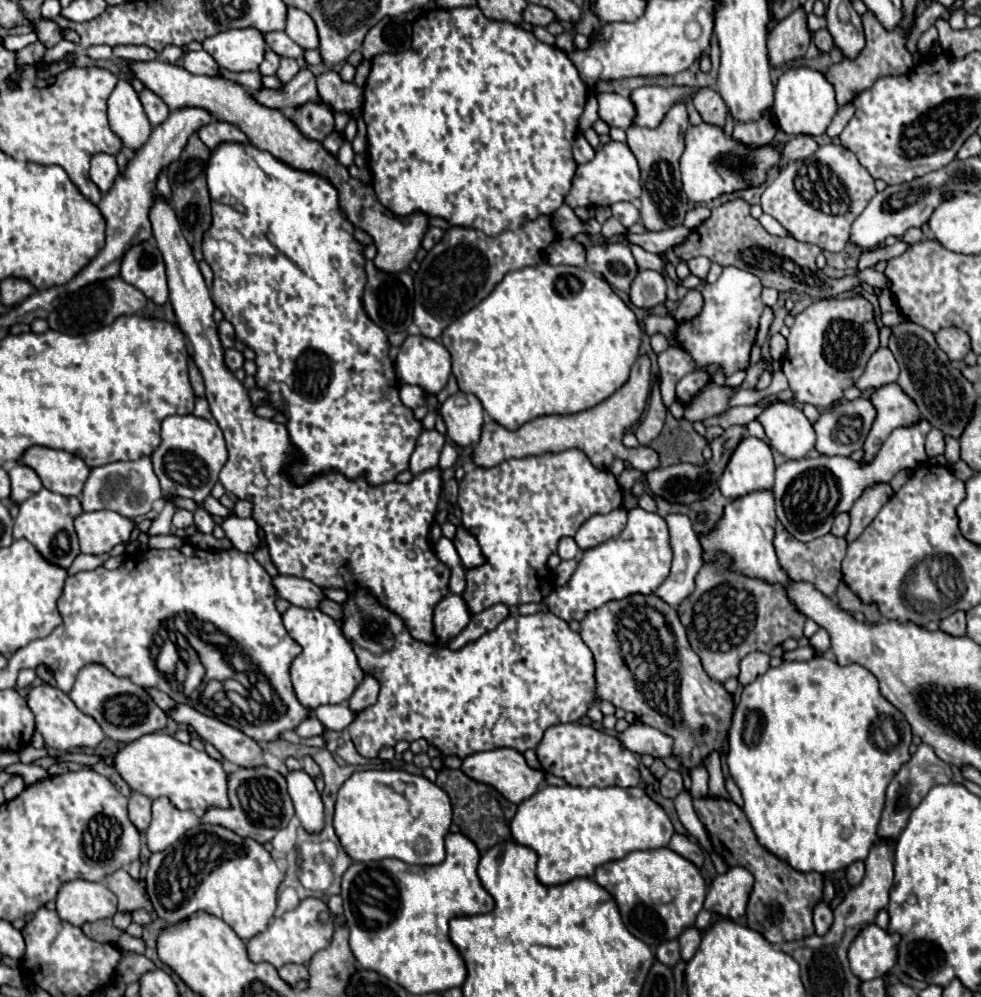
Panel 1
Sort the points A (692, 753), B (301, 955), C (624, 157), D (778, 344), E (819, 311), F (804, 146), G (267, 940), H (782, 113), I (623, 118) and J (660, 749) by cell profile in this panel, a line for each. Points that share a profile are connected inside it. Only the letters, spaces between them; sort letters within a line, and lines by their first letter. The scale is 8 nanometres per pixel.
A
B G
C
D
E
F
H
I
J

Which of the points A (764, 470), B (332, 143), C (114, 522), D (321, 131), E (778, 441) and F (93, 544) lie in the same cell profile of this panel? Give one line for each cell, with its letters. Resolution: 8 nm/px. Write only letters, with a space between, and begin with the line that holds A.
A
B
C F
D
E

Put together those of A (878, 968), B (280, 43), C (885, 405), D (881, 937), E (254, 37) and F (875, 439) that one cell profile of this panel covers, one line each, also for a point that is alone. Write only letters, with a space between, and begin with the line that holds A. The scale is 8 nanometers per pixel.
A D
B
C F
E

